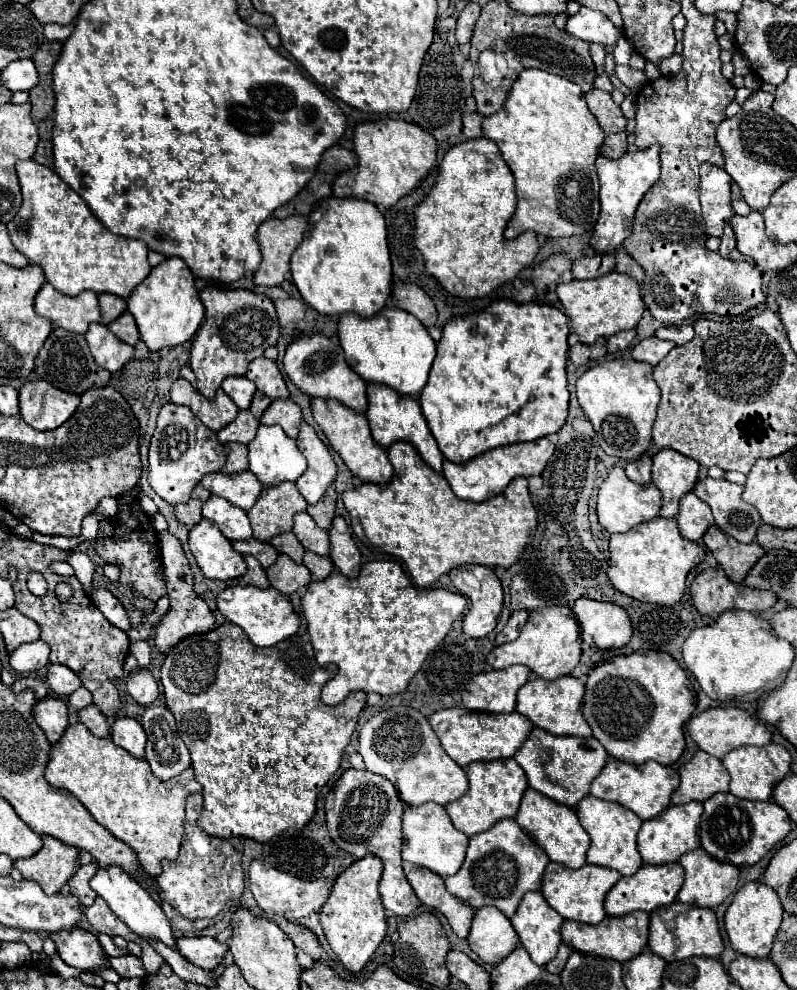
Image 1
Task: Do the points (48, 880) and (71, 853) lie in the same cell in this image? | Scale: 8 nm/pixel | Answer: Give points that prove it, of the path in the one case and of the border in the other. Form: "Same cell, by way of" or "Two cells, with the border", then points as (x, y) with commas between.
Same cell, by way of (53, 854)

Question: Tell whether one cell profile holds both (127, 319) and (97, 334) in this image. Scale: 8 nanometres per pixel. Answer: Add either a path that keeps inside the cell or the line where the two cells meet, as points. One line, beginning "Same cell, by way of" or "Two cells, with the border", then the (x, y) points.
Two cells, with the border (108, 325), (109, 330), (119, 340), (134, 347)

